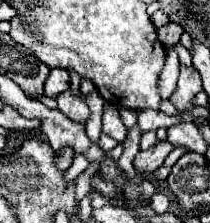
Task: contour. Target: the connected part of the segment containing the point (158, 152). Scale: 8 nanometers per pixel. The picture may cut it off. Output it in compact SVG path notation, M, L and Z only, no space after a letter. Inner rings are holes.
M167 140L159 142L157 146L153 146L149 150L139 150L139 154L133 160L133 166L141 174L151 174L165 162L165 158L169 156L171 150L173 150L173 146Z

